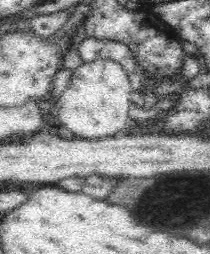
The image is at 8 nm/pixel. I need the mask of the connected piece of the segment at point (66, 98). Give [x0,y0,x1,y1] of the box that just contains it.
[57,59,131,139]

